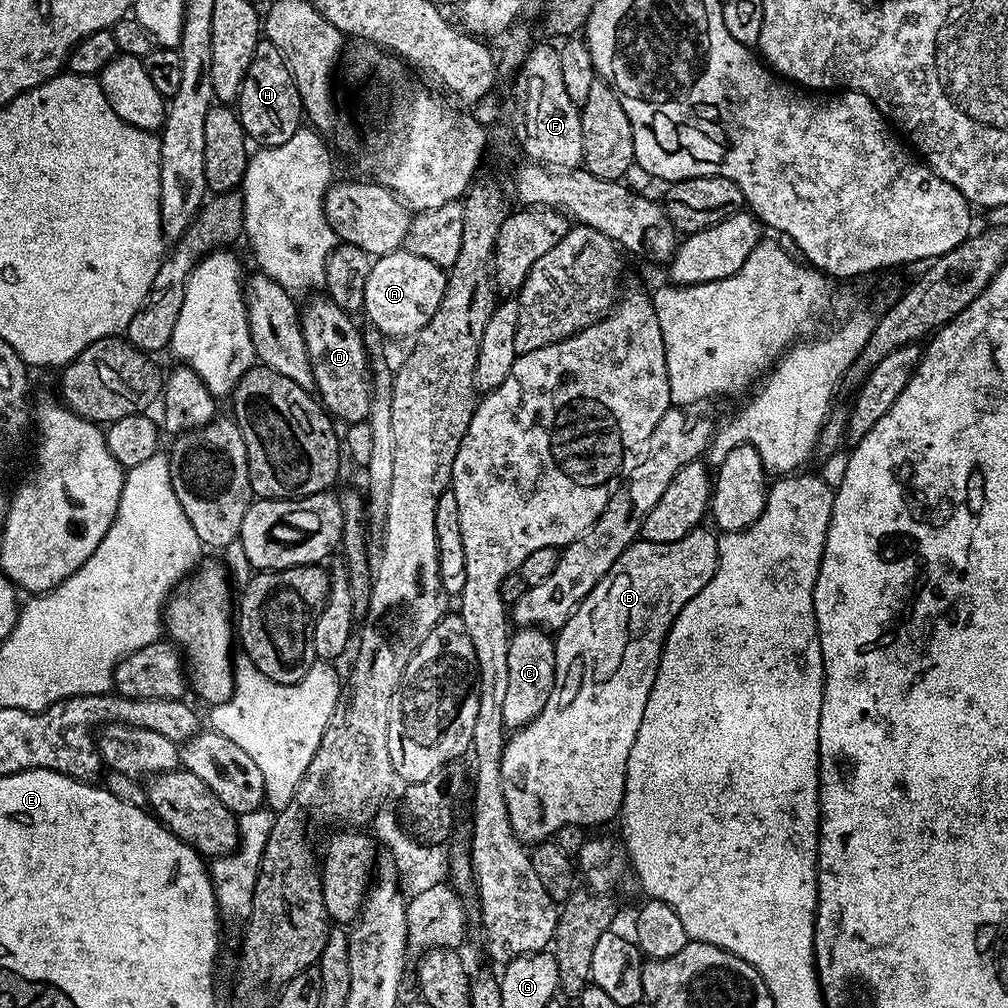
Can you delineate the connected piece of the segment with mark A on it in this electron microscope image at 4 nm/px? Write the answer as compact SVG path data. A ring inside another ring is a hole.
M407 250L377 256L370 266L370 278L366 278L363 315L368 315L369 325L385 338L415 337L438 310L447 281L445 269L430 262L430 258L418 258L418 254Z

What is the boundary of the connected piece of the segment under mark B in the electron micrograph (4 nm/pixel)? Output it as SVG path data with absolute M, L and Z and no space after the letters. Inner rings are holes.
M695 528L678 542L669 544L637 539L555 633L554 690L550 690L550 698L546 698L546 706L542 706L540 713L526 727L507 737L500 762L502 794L510 826L525 845L535 846L555 837L562 826L604 824L619 817L630 746L634 746L638 726L642 726L642 714L660 669L664 639L682 606L686 606L716 573L718 536L707 532L706 528Z

